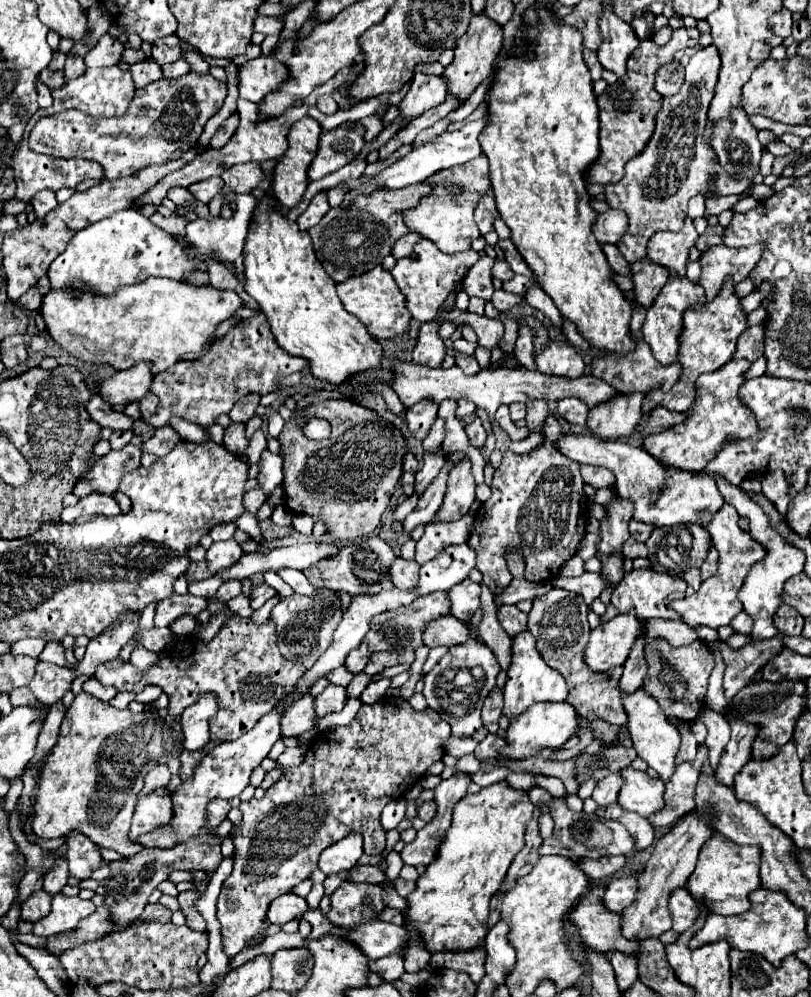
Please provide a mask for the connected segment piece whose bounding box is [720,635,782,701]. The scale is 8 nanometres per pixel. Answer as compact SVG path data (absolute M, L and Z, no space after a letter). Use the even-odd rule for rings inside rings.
M780 635L766 639L766 641L750 641L742 649L730 649L726 643L720 645L726 671L724 671L724 695L730 701L744 685L750 683L752 675L768 661L772 659L778 651L782 649ZM762 655L762 661L760 661Z

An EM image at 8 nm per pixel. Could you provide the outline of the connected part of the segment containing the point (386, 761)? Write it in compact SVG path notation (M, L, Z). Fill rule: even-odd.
M384 697L372 707L362 705L350 725L318 733L308 745L302 765L286 767L284 775L266 791L262 799L240 803L238 809L242 811L242 823L232 831L236 861L218 897L218 921L222 925L224 953L234 957L244 947L258 945L256 939L260 939L268 927L268 905L276 897L288 893L300 881L308 879L308 875L318 869L320 853L332 843L344 839L350 833L360 833L364 835L366 853L380 855L386 847L386 831L380 823L382 809L392 799L400 799L410 785L424 777L432 763L440 761L448 737L450 725L434 709L424 709L418 713L402 697Z

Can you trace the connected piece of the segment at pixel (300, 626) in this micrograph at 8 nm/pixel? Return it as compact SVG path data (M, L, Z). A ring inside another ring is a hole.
M318 589L322 593L316 593L312 597L306 595L290 595L284 597L274 609L272 609L272 621L276 623L278 633L278 647L282 655L290 661L302 663L304 667L312 667L316 659L328 649L328 643L332 643L332 635L342 619L342 605L340 597L332 589Z

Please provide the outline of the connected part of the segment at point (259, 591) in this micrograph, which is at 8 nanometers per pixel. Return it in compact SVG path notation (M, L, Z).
M266 583L254 587L252 593L250 593L250 605L252 605L252 609L260 609L260 607L262 607L270 597L274 597L274 595L276 595L276 589L272 589L272 587L266 585Z

